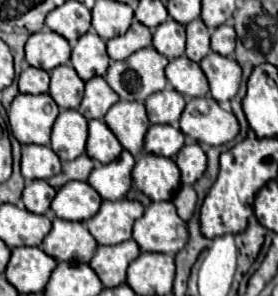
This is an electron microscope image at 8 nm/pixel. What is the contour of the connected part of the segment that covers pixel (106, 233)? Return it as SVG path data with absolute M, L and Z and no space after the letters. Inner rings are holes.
M103 200L99 212L85 222L97 244L119 244L131 238L131 228L137 218L143 216L143 204L139 200Z

